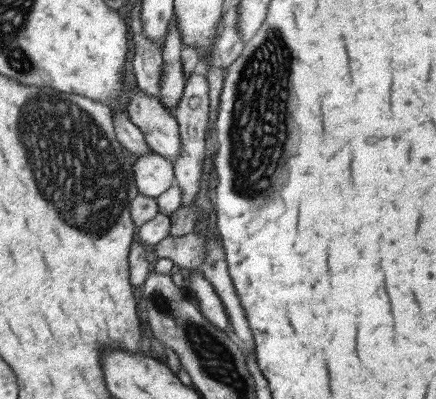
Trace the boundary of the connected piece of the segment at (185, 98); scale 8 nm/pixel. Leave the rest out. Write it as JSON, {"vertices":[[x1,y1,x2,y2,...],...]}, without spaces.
{"vertices":[[196,67,184,81,184,88,180,95,180,100,176,108,173,110,173,117,178,125,178,133,180,133,180,154,178,158,172,161,172,176,174,182,181,191,180,207,192,205,194,203,194,195,198,191,200,179,202,179,202,165,204,160,204,135,208,120,208,83,206,82,203,71]]}

